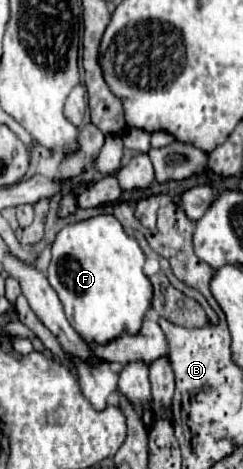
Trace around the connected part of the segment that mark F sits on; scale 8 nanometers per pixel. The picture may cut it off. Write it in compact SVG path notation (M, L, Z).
M97 215L91 219L75 221L71 225L65 225L53 245L51 245L51 263L47 271L47 279L55 293L59 295L65 315L73 329L85 339L85 341L95 341L95 343L109 343L117 339L123 331L127 333L137 333L141 327L141 321L145 317L145 311L151 305L153 289L149 279L143 273L143 263L145 255L135 241L135 237L129 237L119 219L115 215Z

